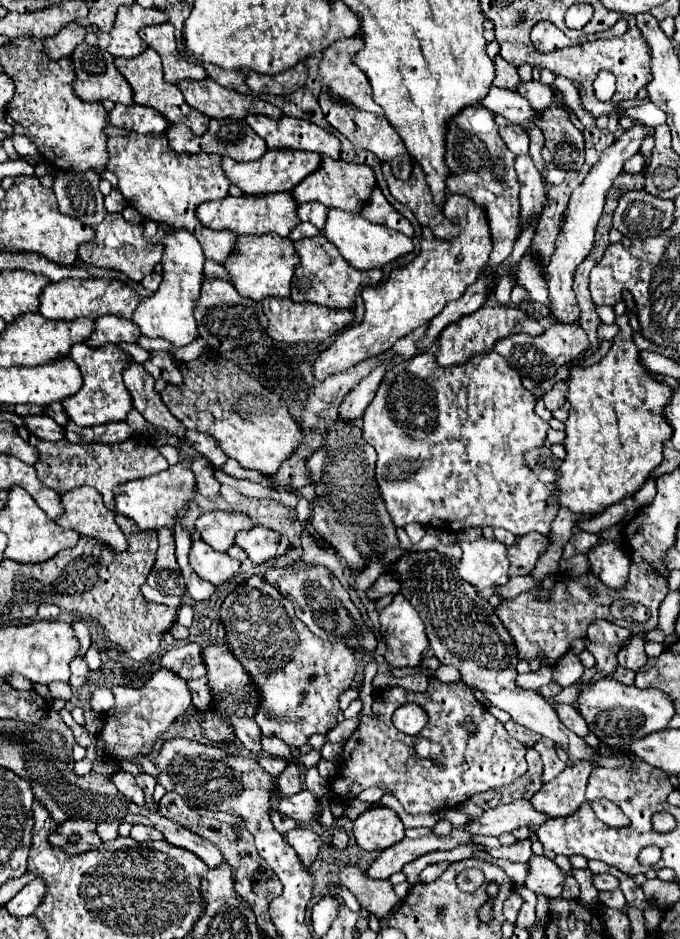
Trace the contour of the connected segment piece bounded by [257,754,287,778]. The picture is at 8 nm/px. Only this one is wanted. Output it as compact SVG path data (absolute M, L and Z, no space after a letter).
M263 754L263 758L259 756L257 762L259 762L273 778L277 778L277 776L285 770L285 766L287 766L285 760L281 760L281 758L271 758L271 756L265 756L265 754Z

